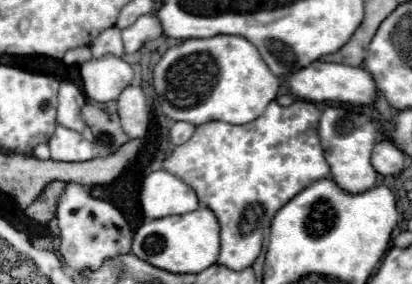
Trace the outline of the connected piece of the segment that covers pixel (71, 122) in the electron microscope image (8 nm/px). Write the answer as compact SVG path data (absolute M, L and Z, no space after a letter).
M63 81L59 87L59 105L57 105L57 123L67 127L67 129L75 129L79 133L83 133L87 139L93 139L91 129L87 127L87 123L81 119L81 107L87 103L87 97L83 95L83 91L71 83L71 81Z

